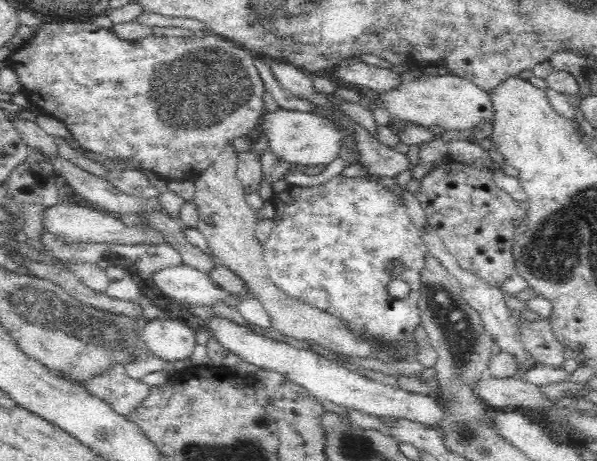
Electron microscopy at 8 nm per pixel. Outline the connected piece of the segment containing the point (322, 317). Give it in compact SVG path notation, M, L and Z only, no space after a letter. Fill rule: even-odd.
M238 143L228 144L216 160L193 179L194 202L198 210L196 229L206 239L207 246L216 255L218 263L227 266L247 282L252 296L268 311L271 326L284 336L320 345L338 356L399 361L410 360L420 354L420 346L412 335L409 336L410 340L403 341L373 340L366 333L352 331L352 327L342 317L308 305L276 287L265 266L263 246L255 236L256 214L246 205L242 185L237 177L237 152Z

